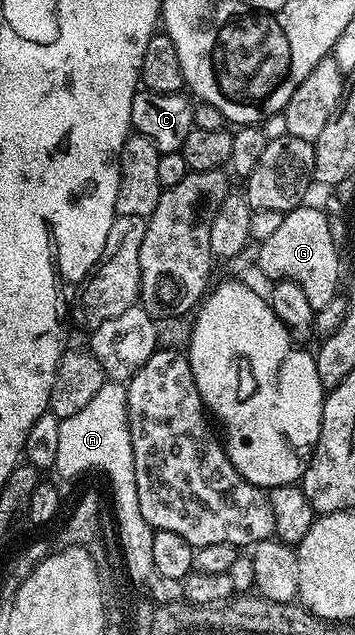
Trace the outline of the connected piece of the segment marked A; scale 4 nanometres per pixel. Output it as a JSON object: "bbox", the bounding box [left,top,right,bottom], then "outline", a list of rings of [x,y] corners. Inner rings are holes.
{"bbox":[54,389,155,577],"outline":[[[104,389],[80,409],[73,417],[60,419],[61,434],[57,444],[57,461],[54,470],[59,471],[63,479],[71,479],[82,471],[104,471],[111,482],[110,494],[119,500],[119,513],[123,531],[120,533],[120,545],[124,547],[122,557],[130,568],[141,563],[133,575],[145,577],[147,569],[155,569],[153,565],[153,537],[155,528],[141,517],[141,501],[137,501],[137,477],[133,469],[133,445],[129,437],[129,421],[127,420],[127,392],[123,389],[110,391]]]}

